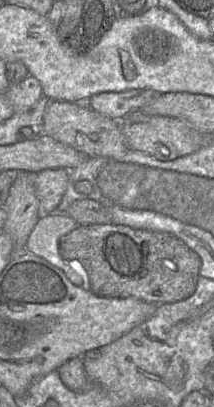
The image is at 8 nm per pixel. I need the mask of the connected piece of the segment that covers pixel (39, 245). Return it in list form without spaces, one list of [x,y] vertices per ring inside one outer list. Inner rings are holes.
[[[56,212],[41,217],[28,238],[26,249],[62,270],[75,286],[90,290],[86,272],[78,275],[69,267],[68,261],[64,260],[59,252],[60,239],[78,226],[79,224],[66,213]]]

